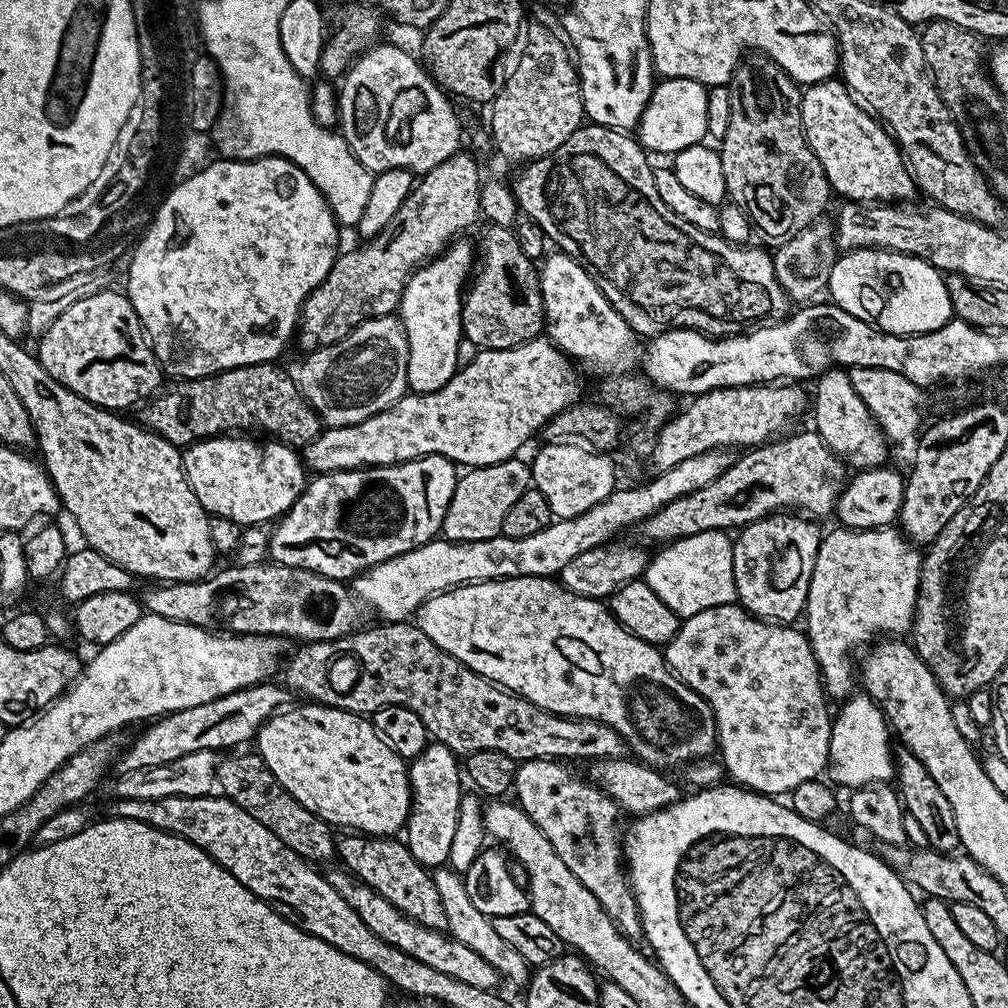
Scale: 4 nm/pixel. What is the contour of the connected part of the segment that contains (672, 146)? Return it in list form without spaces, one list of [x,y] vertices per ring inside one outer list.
[[[664,78],[652,90],[652,97],[638,125],[638,140],[649,153],[661,152],[671,157],[690,146],[701,143],[708,136],[706,102],[708,88],[694,78]]]

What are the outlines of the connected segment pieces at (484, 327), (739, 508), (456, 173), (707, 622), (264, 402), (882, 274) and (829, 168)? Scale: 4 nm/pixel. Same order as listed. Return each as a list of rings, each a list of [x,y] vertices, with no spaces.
[[[496,225],[485,229],[480,248],[478,244],[478,267],[463,293],[464,305],[460,307],[460,321],[464,327],[462,336],[463,339],[474,342],[480,350],[513,348],[537,339],[545,331],[540,274],[534,261],[522,254],[522,246],[518,246],[513,229]]]
[[[814,430],[787,436],[745,451],[741,455],[744,457],[733,459],[732,465],[710,486],[702,486],[702,490],[662,506],[662,510],[644,521],[645,538],[653,540],[656,546],[665,546],[702,531],[739,530],[773,514],[831,517],[846,483],[844,461],[830,451]]]
[[[461,150],[456,155],[446,158],[446,162],[438,162],[434,170],[423,173],[418,183],[402,202],[398,214],[390,218],[390,226],[386,226],[371,240],[361,243],[361,248],[352,248],[349,252],[341,251],[332,263],[332,269],[322,278],[320,285],[305,298],[304,307],[300,309],[300,319],[296,326],[295,343],[300,343],[301,353],[316,352],[346,338],[358,326],[367,320],[376,320],[380,316],[393,315],[400,307],[400,299],[404,293],[406,282],[421,264],[436,259],[454,238],[461,235],[463,228],[468,228],[477,219],[481,219],[480,187],[482,175],[476,160]]]
[[[735,602],[704,609],[685,619],[663,654],[676,677],[712,707],[722,767],[739,787],[780,798],[783,792],[791,794],[802,782],[817,779],[820,771],[827,769],[834,716],[828,713],[830,697],[824,691],[814,650],[801,629],[799,632],[796,626],[761,620]]]
[[[276,362],[251,364],[226,368],[217,371],[214,376],[203,376],[197,380],[177,379],[173,388],[157,391],[139,409],[139,423],[177,446],[195,444],[198,440],[208,440],[221,434],[240,434],[248,430],[244,428],[253,428],[256,431],[253,433],[267,434],[281,444],[303,450],[320,436],[322,421],[300,393],[293,373],[280,366]]]
[[[881,248],[845,251],[830,270],[826,292],[832,295],[831,303],[854,314],[854,318],[899,336],[938,330],[954,316],[945,277],[937,268],[922,262],[922,258]]]
[[[833,78],[805,87],[800,97],[800,120],[804,124],[804,136],[812,148],[812,153],[818,158],[835,195],[837,192],[844,196],[840,198],[848,202],[908,202],[913,199],[912,195],[917,195],[916,182],[908,171],[899,144],[871,111],[865,110],[853,99],[847,84]]]

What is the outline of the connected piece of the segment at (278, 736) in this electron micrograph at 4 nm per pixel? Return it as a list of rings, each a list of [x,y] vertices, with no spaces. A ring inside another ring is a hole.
[[[304,702],[301,708],[295,706],[289,707],[287,710],[281,710],[272,716],[260,727],[259,732],[254,737],[255,751],[259,753],[264,764],[274,774],[274,778],[285,788],[290,795],[298,802],[310,810],[318,818],[324,819],[328,825],[335,826],[340,830],[355,830],[357,833],[367,837],[387,837],[392,838],[397,835],[396,831],[403,829],[408,823],[408,814],[412,806],[412,786],[408,783],[408,764],[398,754],[394,754],[394,750],[390,750],[390,746],[386,746],[386,742],[382,742],[382,738],[374,730],[371,719],[365,718],[359,712],[347,712],[341,708],[329,708],[323,704],[315,702]]]

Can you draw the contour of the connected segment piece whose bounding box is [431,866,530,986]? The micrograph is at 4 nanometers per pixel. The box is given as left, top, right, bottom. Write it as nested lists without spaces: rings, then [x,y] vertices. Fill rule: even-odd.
[[[448,866],[437,867],[431,875],[434,885],[438,888],[439,897],[442,898],[442,907],[446,912],[448,935],[462,942],[462,946],[470,946],[474,954],[486,958],[486,962],[494,966],[499,977],[504,979],[505,976],[512,984],[527,985],[530,979],[530,965],[526,962],[526,958],[522,958],[522,954],[518,954],[518,950],[514,950],[514,946],[510,946],[506,938],[499,936],[489,916],[478,914],[478,910],[474,910],[470,897],[466,894],[463,875]]]

